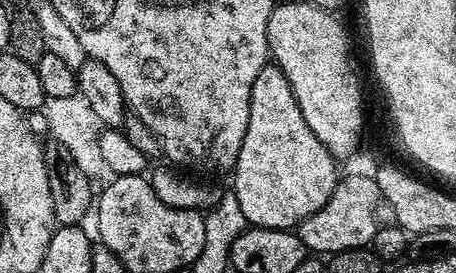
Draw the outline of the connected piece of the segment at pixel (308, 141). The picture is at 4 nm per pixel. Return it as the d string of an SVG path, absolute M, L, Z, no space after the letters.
M276 64L264 66L259 76L255 76L255 84L251 88L247 136L243 136L243 148L239 148L237 165L231 171L231 190L238 197L248 225L276 230L293 230L300 226L307 216L319 212L319 208L327 204L339 181L336 165L333 155L319 144L319 136L307 128L307 120L303 120L303 112L299 112L299 104L295 100L295 92L291 92L291 84L287 84L287 76L283 76Z

